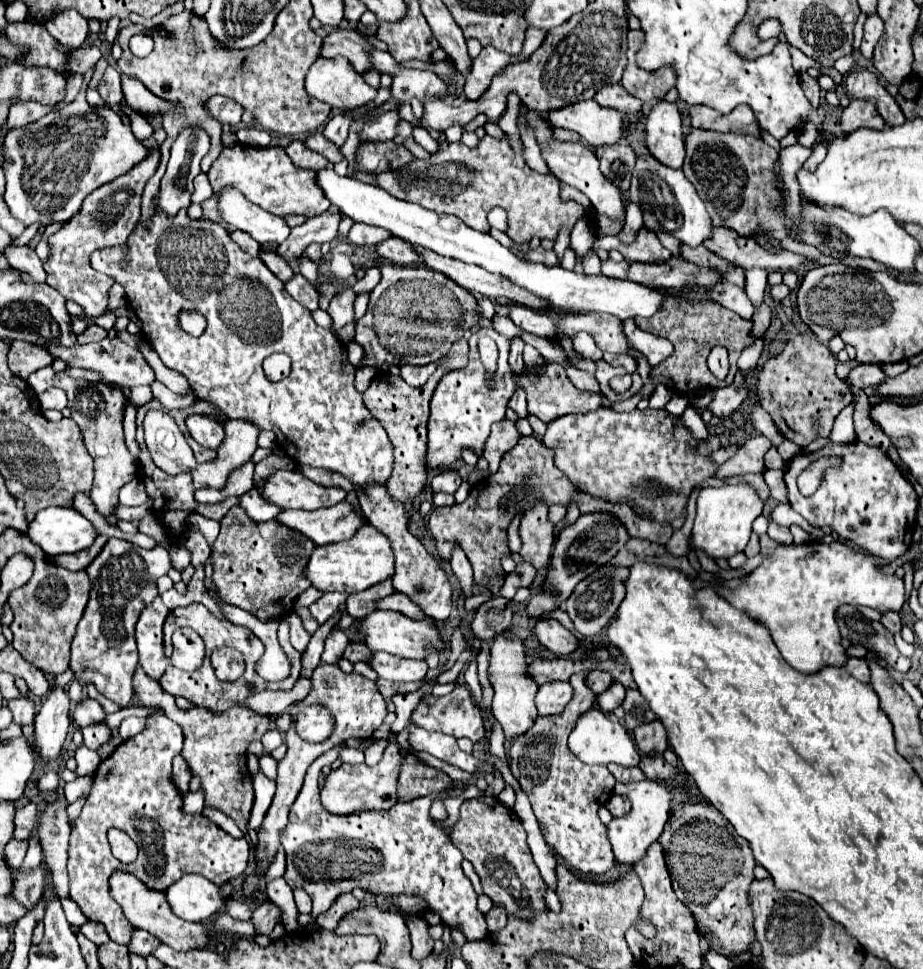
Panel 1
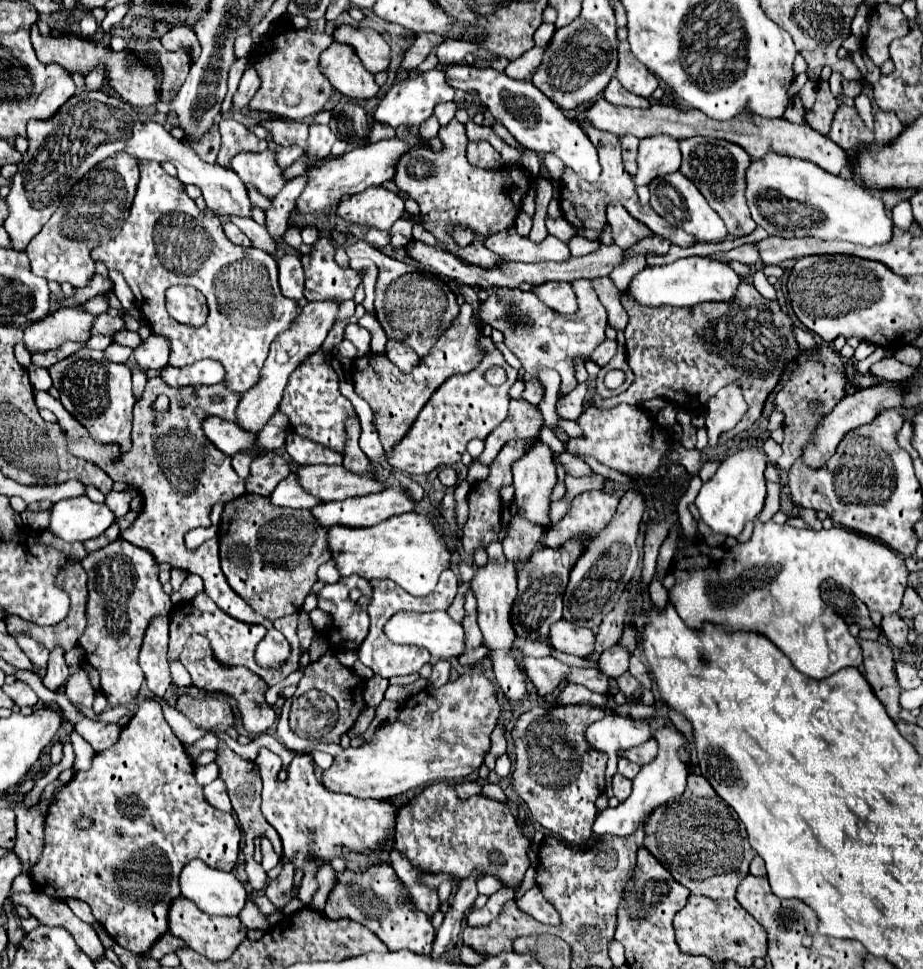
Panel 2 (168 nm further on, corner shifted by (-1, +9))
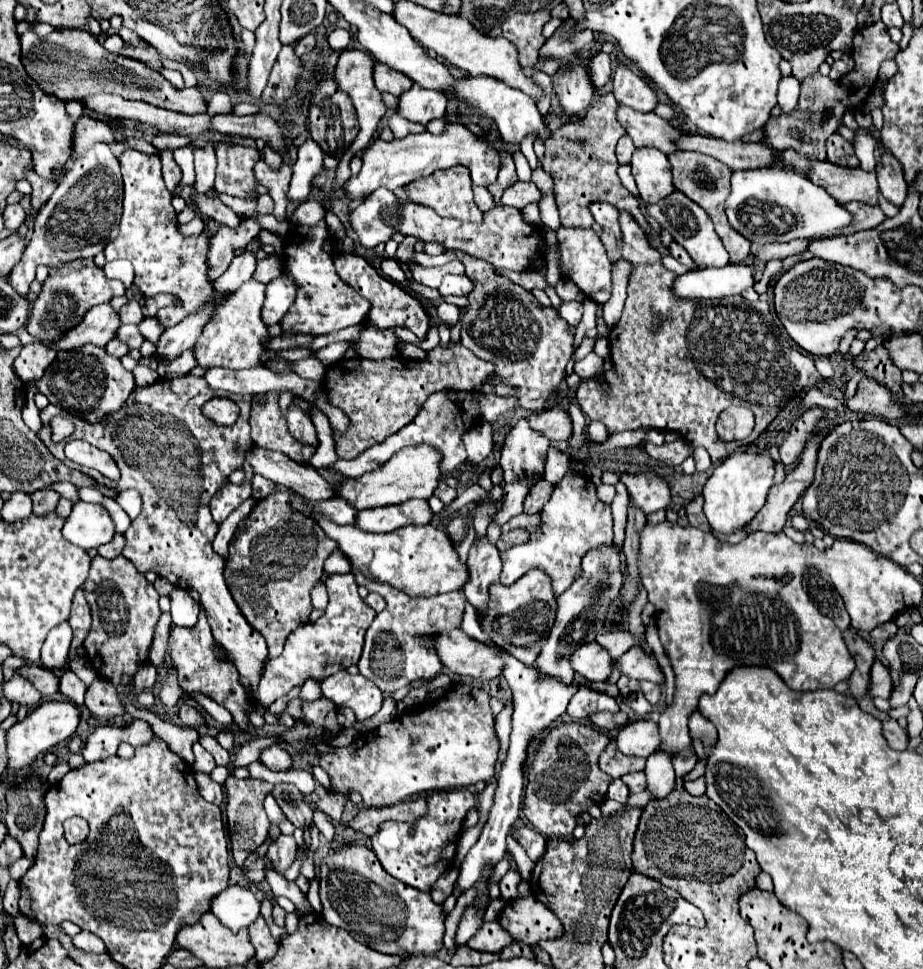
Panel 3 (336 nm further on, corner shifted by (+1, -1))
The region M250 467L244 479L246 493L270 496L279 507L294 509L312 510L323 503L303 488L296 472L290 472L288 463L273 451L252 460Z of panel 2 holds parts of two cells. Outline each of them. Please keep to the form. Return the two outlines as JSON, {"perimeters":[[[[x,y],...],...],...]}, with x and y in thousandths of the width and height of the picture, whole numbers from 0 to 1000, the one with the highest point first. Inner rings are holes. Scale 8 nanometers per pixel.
{"perimeters":[[[[293,464],[286,471],[273,475],[271,482],[272,486],[264,494],[267,509],[284,512],[293,512],[314,487],[312,478]]],[[[313,487],[313,490],[300,499],[300,504],[294,509],[293,514],[294,518],[302,523],[319,525],[338,526],[338,524],[350,519],[348,515],[340,513],[340,511],[328,504],[321,487]]]]}

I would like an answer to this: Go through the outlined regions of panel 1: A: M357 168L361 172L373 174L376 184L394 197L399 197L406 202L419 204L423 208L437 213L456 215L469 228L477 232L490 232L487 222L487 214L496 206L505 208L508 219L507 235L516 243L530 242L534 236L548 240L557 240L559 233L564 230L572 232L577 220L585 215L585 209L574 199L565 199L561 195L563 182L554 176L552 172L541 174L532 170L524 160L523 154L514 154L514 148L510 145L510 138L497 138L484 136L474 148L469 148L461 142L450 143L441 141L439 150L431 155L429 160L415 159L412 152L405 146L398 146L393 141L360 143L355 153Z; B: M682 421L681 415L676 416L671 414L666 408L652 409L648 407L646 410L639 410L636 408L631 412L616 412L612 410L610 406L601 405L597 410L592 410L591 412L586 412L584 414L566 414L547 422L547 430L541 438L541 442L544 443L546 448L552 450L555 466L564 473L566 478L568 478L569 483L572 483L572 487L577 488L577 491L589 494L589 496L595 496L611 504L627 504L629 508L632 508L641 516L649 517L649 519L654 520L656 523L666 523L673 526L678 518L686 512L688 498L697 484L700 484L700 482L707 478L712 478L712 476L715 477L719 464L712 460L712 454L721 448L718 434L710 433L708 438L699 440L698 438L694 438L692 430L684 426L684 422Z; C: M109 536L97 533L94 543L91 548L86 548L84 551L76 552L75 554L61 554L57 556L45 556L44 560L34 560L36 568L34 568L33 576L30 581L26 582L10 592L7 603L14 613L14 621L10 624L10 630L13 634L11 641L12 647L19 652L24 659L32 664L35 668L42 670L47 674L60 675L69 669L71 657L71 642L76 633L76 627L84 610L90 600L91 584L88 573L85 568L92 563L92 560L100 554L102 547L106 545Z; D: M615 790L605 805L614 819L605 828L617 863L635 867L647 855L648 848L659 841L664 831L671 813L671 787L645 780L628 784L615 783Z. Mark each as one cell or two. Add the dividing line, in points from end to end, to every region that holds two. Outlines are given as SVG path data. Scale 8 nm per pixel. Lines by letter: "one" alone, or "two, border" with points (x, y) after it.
A: two, border (415, 160), (398, 169), (373, 174)
B: one
C: two, border (45, 562), (60, 565), (68, 570), (84, 570)
D: two, border (616, 791), (624, 794), (629, 800), (630, 810), (625, 815), (614, 819)

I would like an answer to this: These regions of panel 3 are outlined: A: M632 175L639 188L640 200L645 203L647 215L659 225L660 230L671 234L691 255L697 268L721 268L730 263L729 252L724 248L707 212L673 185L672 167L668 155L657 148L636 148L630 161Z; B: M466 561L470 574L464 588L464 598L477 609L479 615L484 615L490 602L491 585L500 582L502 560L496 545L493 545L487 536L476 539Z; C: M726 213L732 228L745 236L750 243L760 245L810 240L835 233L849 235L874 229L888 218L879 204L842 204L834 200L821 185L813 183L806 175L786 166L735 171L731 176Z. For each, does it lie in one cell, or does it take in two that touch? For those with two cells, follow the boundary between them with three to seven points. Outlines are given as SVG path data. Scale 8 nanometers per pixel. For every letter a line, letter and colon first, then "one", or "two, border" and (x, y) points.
A: two, border (675, 190), (655, 203), (645, 204)
B: one
C: two, border (844, 204), (851, 213), (853, 221), (847, 227), (834, 232)

